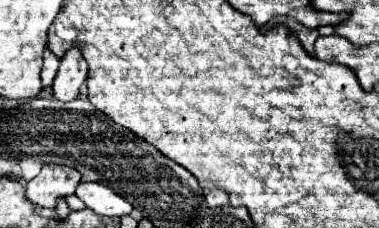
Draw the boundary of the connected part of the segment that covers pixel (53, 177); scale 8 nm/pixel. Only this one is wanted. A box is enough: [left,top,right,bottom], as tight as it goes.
[26,165,80,209]

